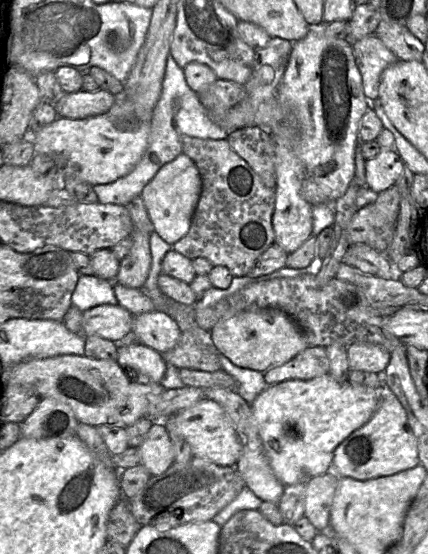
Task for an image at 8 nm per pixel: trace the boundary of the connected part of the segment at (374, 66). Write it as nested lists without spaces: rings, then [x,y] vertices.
[[[376,35],[364,37],[352,45],[365,96],[377,100],[381,74],[398,58]]]

